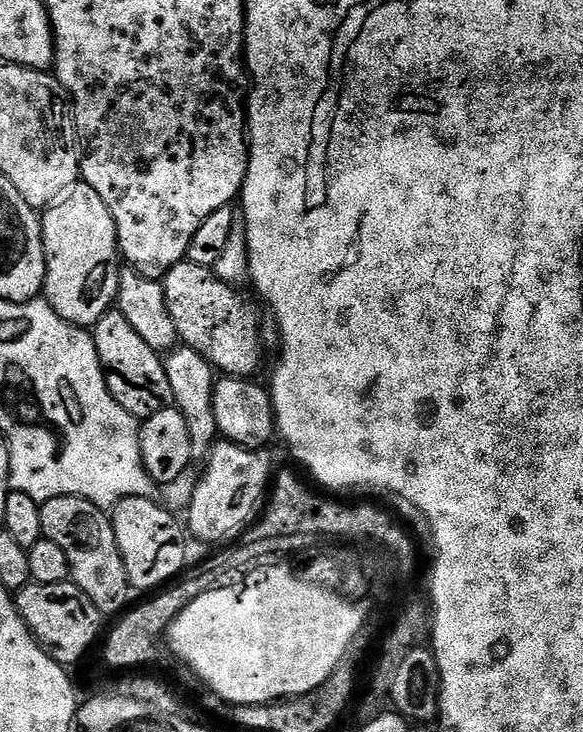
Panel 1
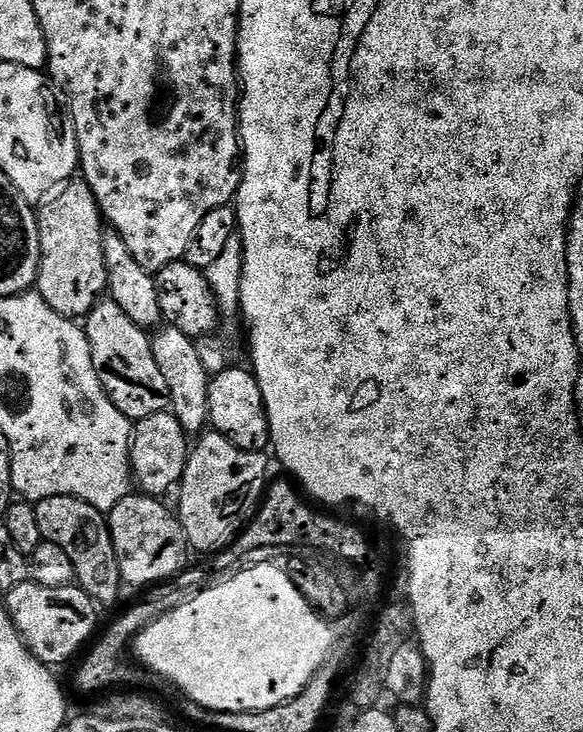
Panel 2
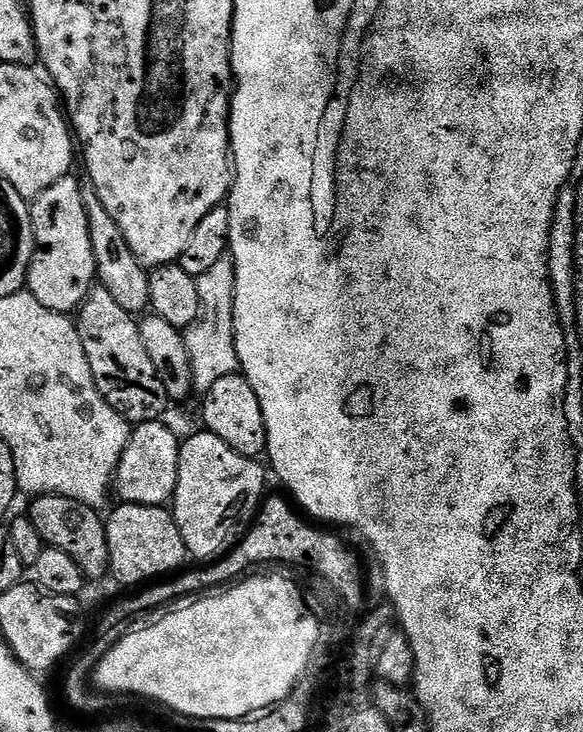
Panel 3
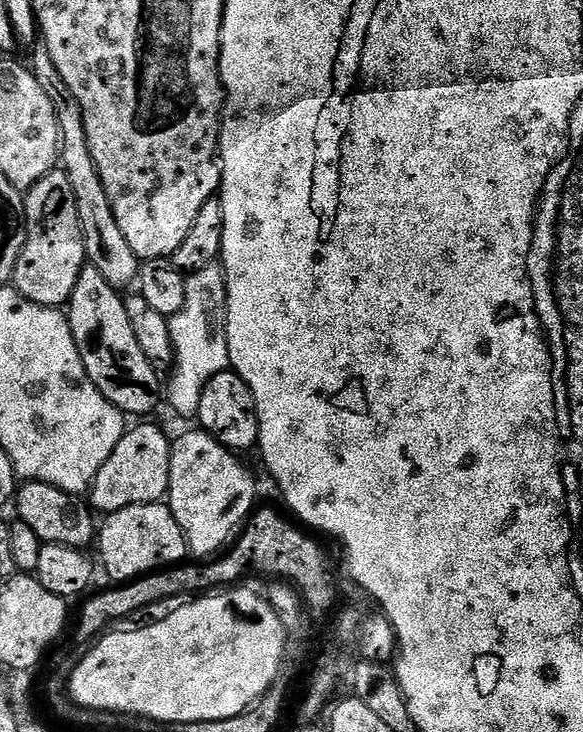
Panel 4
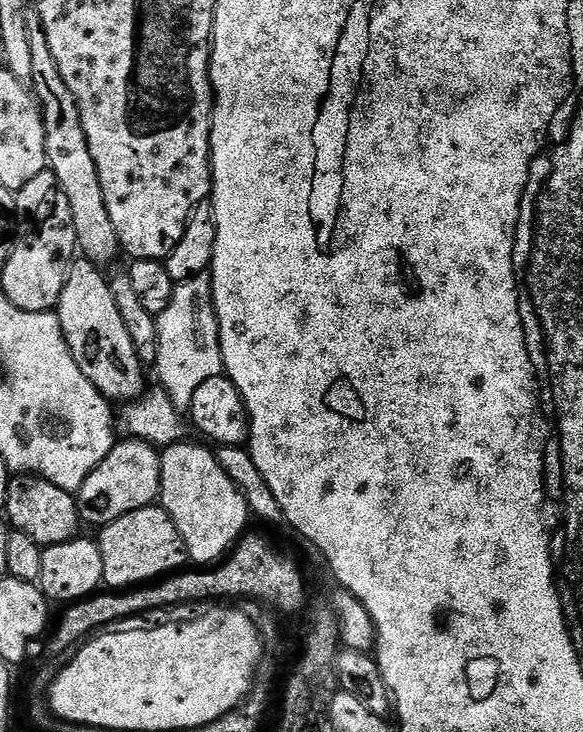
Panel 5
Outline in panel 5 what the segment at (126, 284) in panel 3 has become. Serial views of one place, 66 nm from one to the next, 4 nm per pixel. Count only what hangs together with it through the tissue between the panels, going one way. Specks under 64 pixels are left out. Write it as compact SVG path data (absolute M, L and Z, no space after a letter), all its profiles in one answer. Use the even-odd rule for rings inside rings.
M32 14L29 15L28 21L32 52L30 87L36 99L40 101L40 113L44 115L48 168L54 174L54 178L58 178L62 190L66 190L66 198L70 201L70 214L74 214L76 246L83 259L97 266L112 264L116 259L121 259L120 243L118 234L114 231L114 221L110 218L110 210L106 210L106 198L102 194L98 166L94 166L94 158L90 154L86 130L80 117L80 107L74 94L70 94L70 86L62 82L58 62L54 62L54 54L50 54L50 42L46 42L46 30L40 17Z

